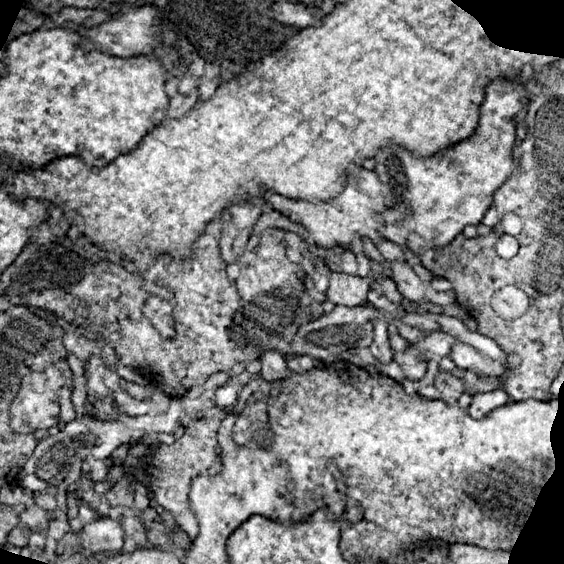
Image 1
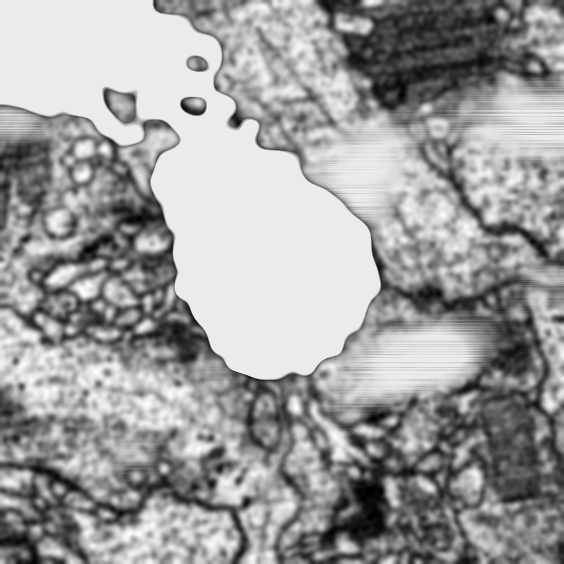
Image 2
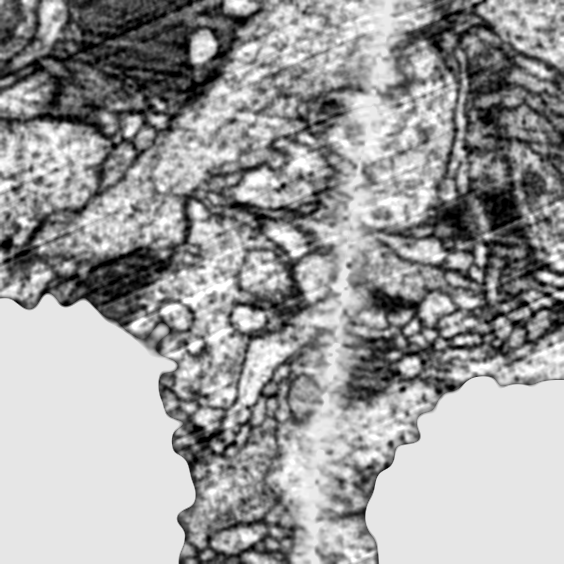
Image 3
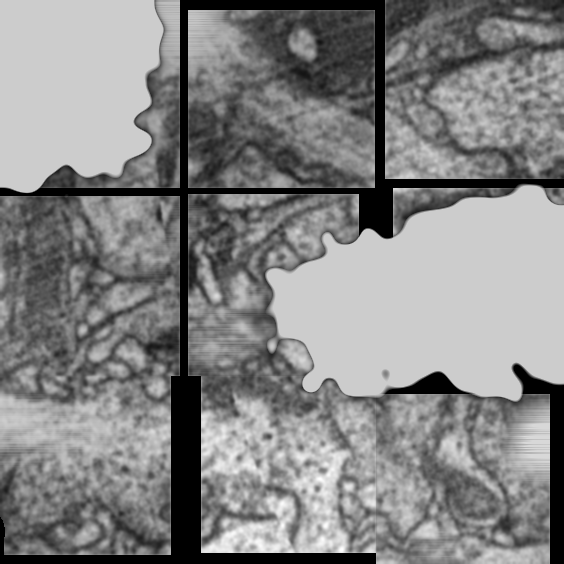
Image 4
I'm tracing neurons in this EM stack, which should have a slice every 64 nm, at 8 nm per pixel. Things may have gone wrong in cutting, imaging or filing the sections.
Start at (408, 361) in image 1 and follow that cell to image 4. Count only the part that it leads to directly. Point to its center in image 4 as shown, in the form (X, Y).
(115, 373)

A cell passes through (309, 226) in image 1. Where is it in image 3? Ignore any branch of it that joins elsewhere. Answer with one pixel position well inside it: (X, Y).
(305, 173)

